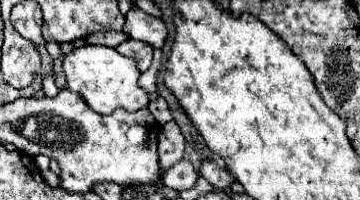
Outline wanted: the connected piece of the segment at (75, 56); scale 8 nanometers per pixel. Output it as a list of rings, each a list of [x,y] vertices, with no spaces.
[[[85,45],[79,49],[73,49],[63,59],[63,71],[67,75],[67,87],[89,103],[89,107],[97,113],[113,113],[115,109],[127,109],[137,111],[141,107],[147,107],[149,93],[139,85],[141,71],[137,67],[137,61],[131,57],[121,55],[113,47],[105,45]]]

